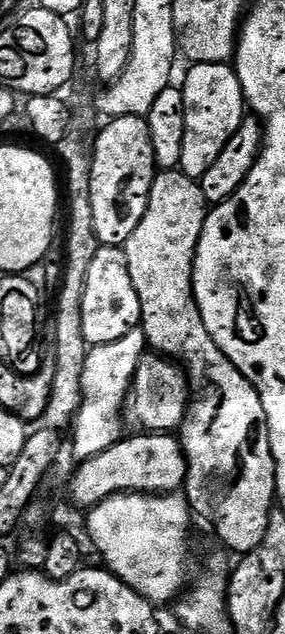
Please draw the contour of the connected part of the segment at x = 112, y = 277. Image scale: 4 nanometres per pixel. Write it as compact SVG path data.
M101 245L91 267L85 272L85 286L81 300L81 318L83 319L83 339L86 346L114 344L141 323L141 304L131 283L131 271L127 267L127 255L124 248L116 245Z

